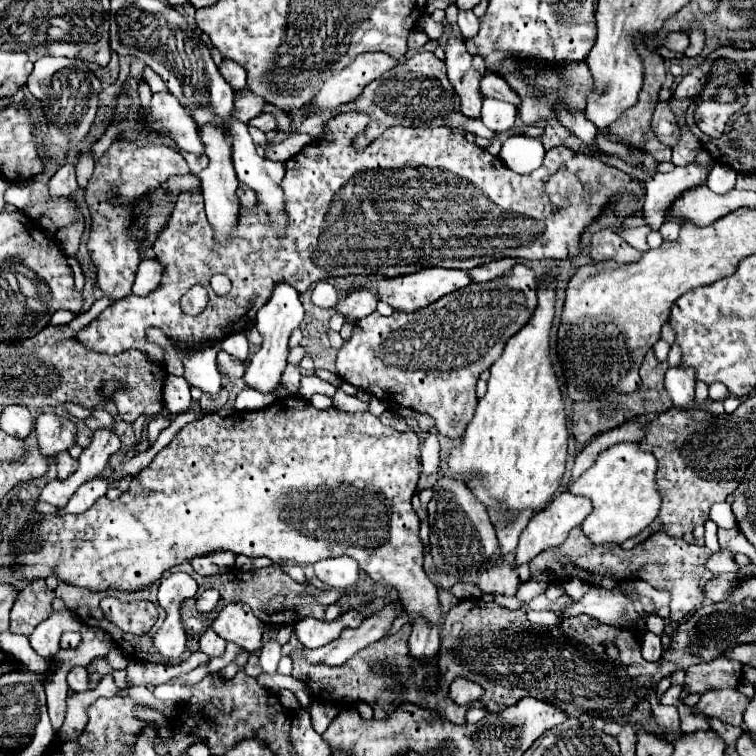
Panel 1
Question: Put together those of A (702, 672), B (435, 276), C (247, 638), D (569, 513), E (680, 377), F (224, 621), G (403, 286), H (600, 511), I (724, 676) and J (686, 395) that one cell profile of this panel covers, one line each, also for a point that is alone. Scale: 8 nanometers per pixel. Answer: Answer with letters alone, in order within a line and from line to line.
A I
B G
C F
D
E J
H

